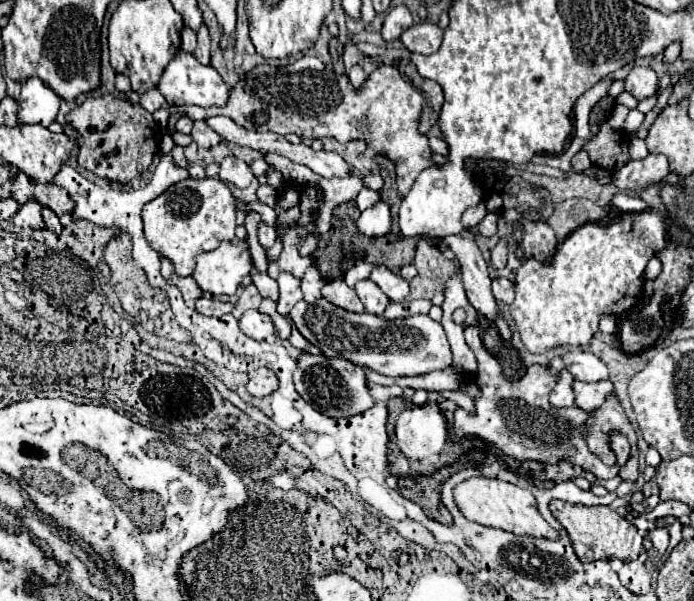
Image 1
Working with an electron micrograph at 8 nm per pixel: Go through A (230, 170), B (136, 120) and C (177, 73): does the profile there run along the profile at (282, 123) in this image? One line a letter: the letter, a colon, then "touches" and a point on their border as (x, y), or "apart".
A: apart
B: touches (157, 123)
C: touches (202, 106)

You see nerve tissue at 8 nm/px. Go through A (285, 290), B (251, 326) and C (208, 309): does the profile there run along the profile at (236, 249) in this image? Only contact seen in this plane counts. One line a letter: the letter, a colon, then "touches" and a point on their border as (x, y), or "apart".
A: apart
B: apart
C: touches (212, 296)

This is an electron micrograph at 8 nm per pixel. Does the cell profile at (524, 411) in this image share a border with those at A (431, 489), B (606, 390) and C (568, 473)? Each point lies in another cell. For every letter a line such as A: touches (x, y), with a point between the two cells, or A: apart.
A: apart
B: touches (582, 408)
C: touches (575, 464)

